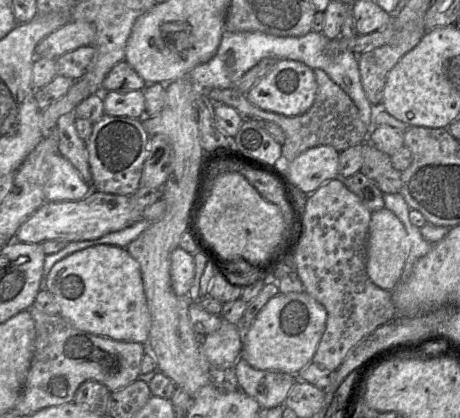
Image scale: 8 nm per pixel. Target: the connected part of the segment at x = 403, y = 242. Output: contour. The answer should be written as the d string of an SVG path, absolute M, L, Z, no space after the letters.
M387 208L371 213L367 237L366 271L371 281L381 289L392 290L401 277L410 252L410 239L403 223Z

